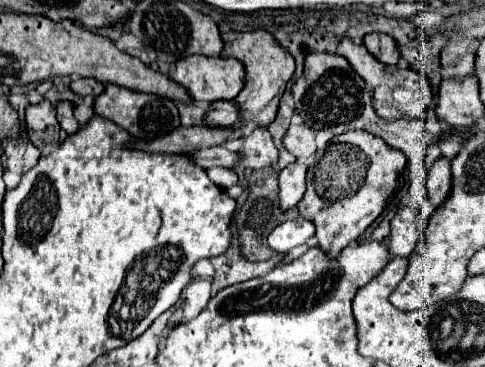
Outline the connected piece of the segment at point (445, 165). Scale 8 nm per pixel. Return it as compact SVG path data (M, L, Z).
M446 157L436 159L436 163L430 169L428 175L428 197L434 207L440 207L452 187L452 171L450 171L450 161Z

